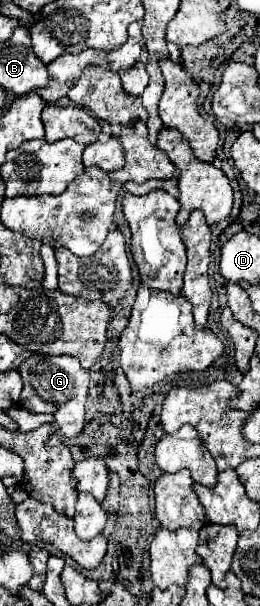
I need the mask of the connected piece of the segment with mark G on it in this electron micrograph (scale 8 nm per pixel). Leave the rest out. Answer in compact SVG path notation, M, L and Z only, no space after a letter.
M33 353L25 363L19 367L23 379L23 393L21 393L21 407L31 413L53 413L59 431L65 437L75 437L85 427L85 401L87 401L87 387L89 387L89 371L79 365L79 359L73 355L37 355Z

